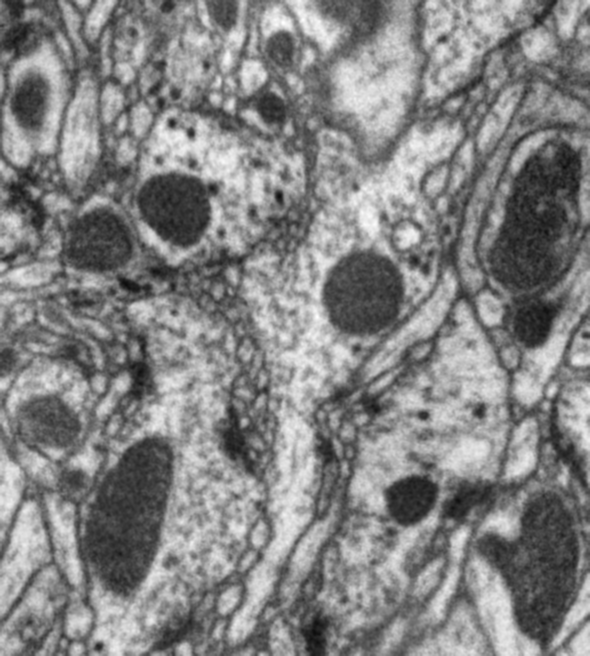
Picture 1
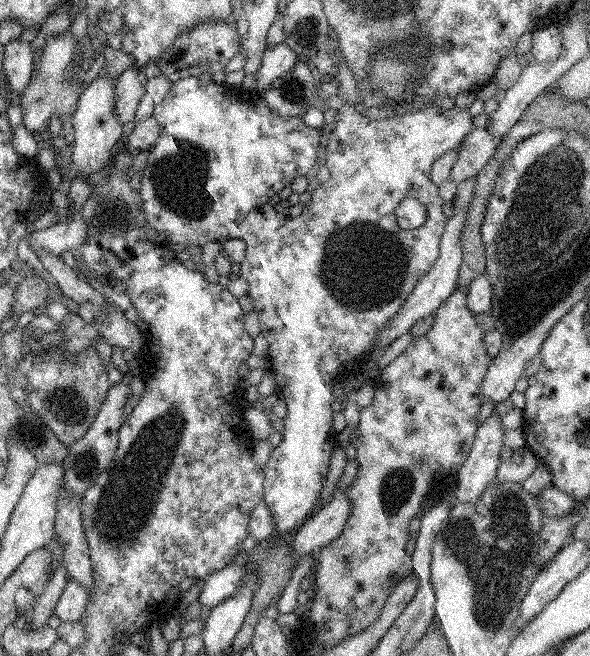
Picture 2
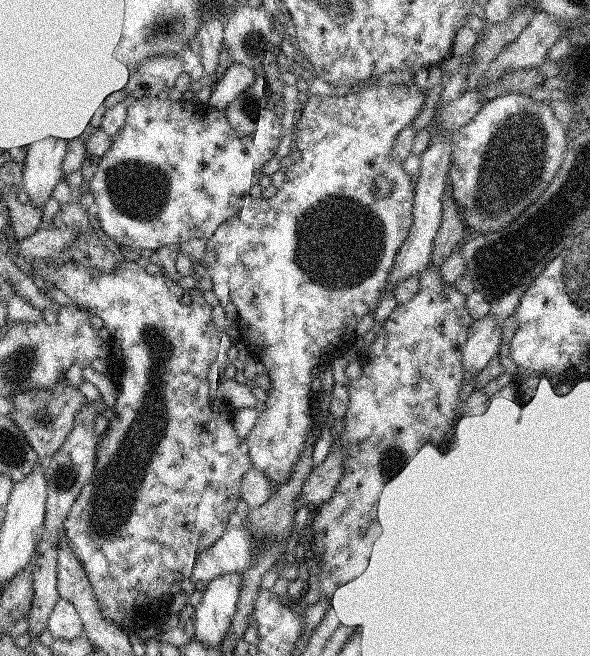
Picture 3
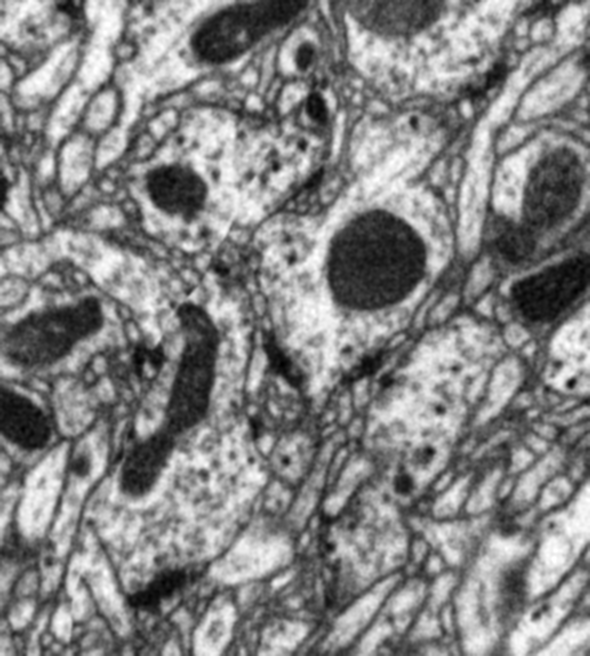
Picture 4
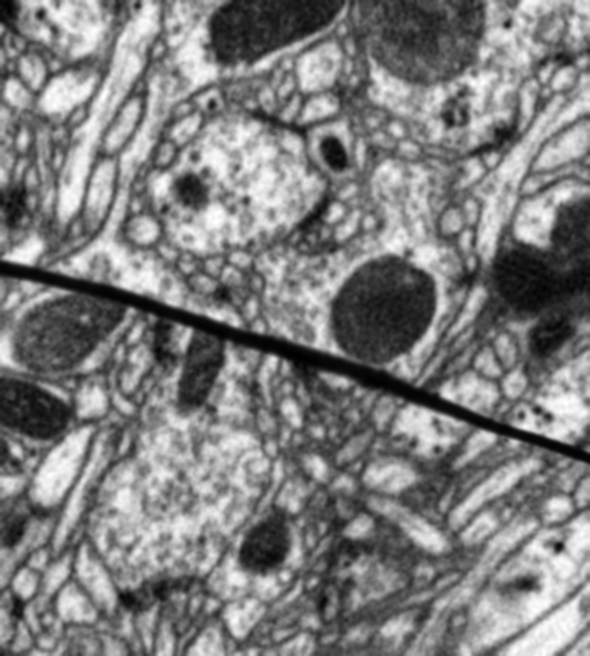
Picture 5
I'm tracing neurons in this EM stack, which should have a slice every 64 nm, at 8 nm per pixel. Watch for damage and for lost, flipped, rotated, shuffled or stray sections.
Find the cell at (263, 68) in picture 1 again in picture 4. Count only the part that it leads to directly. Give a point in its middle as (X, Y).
(291, 94)

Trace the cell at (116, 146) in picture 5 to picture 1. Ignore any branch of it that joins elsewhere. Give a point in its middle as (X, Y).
(112, 98)

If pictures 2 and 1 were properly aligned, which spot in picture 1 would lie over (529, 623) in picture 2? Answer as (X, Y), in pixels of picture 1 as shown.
(575, 632)

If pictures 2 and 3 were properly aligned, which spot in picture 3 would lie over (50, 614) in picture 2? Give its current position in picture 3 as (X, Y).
(43, 629)

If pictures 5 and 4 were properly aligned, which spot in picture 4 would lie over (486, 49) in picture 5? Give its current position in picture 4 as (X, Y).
(460, 1)

